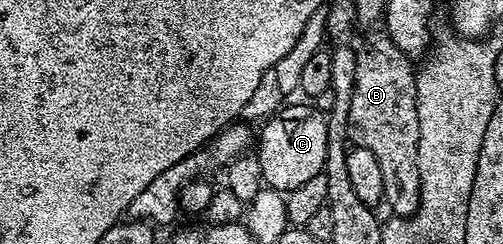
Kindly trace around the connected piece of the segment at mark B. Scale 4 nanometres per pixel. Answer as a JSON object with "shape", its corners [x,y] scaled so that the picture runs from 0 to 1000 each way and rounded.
{"shape":[[[761,127],[726,156],[708,197],[704,369],[696,402],[692,570],[710,607],[736,615],[751,648],[759,693],[765,840],[779,848],[779,885],[821,885],[835,840],[835,734],[831,730],[831,418],[827,414],[827,303],[821,234],[809,230]]]}

